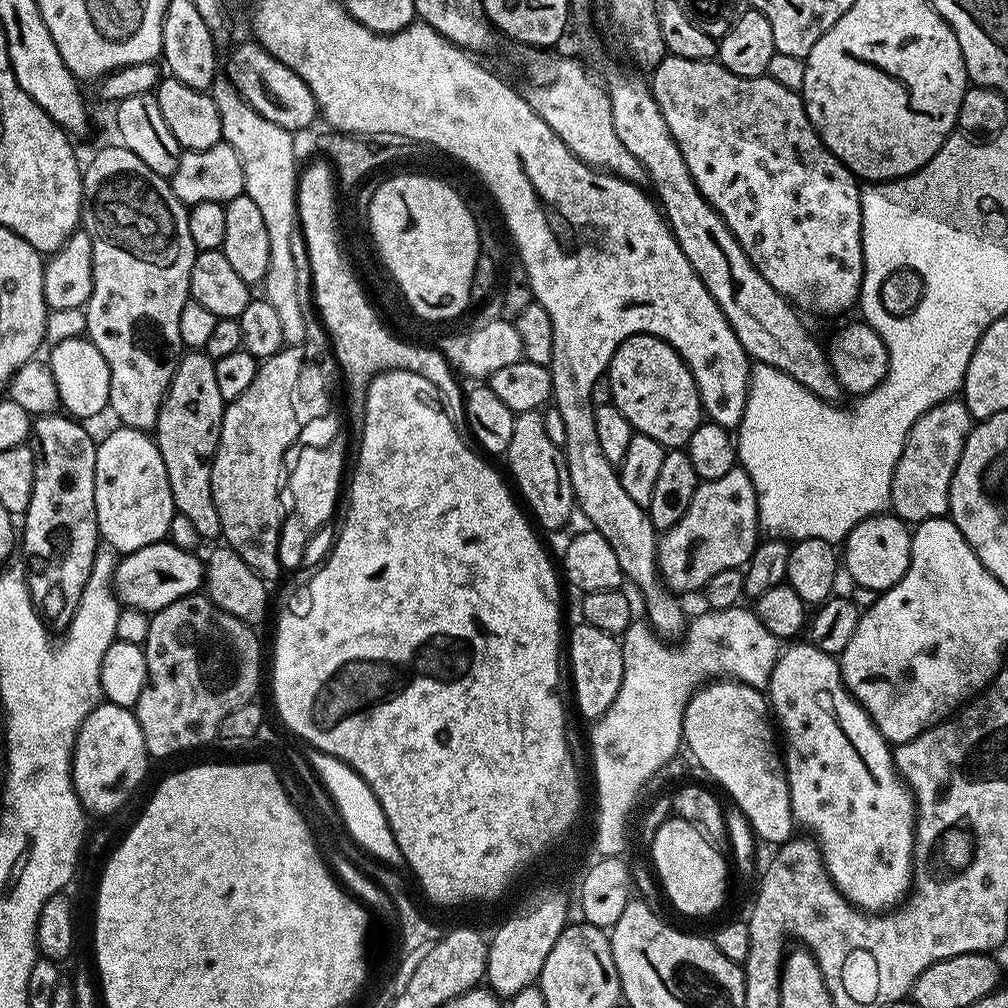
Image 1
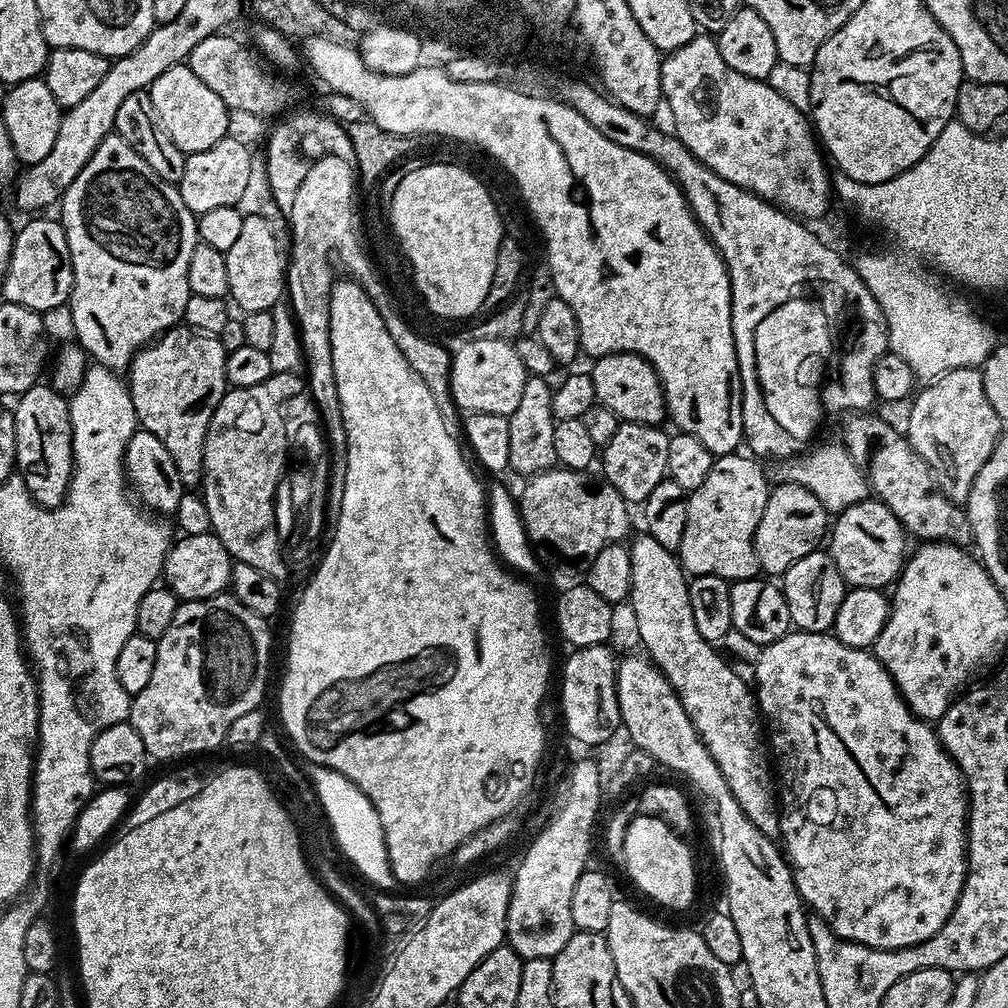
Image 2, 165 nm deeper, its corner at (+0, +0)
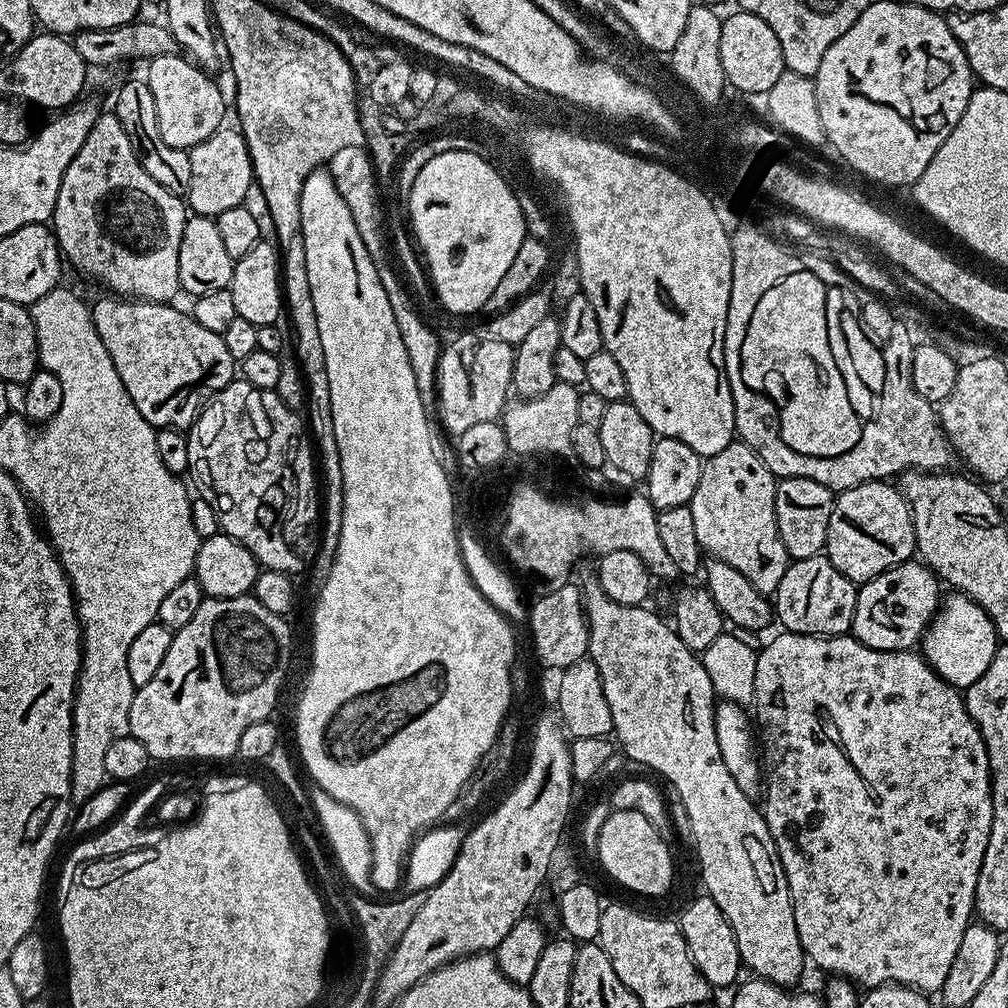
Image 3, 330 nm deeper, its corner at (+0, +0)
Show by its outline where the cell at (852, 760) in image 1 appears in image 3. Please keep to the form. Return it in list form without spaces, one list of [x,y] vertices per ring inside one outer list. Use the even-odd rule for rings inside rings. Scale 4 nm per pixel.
[[[781,631],[763,649],[759,649],[756,661],[758,670],[754,678],[754,720],[758,725],[758,740],[762,745],[762,768],[766,773],[766,795],[763,797],[762,811],[764,821],[774,838],[774,846],[778,850],[778,858],[782,862],[782,870],[786,874],[786,882],[790,890],[790,898],[794,906],[794,926],[798,926],[798,938],[804,948],[804,955],[812,960],[824,972],[832,972],[833,977],[852,981],[865,989],[879,988],[881,984],[905,984],[908,988],[916,988],[925,994],[939,993],[946,982],[946,974],[950,974],[950,965],[954,962],[954,954],[958,954],[958,945],[962,943],[962,934],[966,934],[970,921],[974,916],[976,907],[976,887],[978,874],[982,870],[982,858],[986,854],[986,846],[990,842],[990,826],[992,825],[992,771],[986,754],[986,742],[978,730],[978,726],[970,718],[964,705],[964,697],[952,685],[937,674],[924,660],[923,655],[916,650],[902,652],[883,652],[866,646],[851,634],[843,636],[803,636],[797,632]]]

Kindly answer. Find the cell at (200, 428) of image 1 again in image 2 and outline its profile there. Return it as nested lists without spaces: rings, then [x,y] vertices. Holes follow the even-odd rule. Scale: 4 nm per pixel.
[[[177,326],[140,349],[126,372],[139,427],[154,434],[170,450],[170,458],[178,466],[178,478],[188,490],[199,489],[204,478],[206,430],[218,402],[230,387],[226,378],[228,354],[219,336]]]

